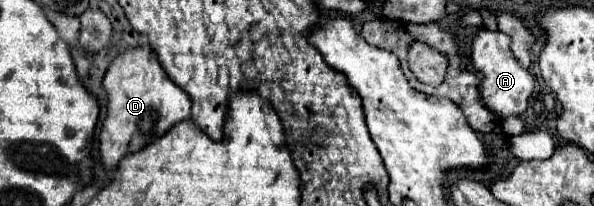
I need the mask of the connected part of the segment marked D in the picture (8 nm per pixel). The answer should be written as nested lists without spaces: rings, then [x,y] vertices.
[[[149,44],[129,48],[115,56],[103,78],[103,86],[109,96],[107,116],[99,134],[99,152],[105,168],[115,168],[127,154],[145,148],[149,142],[163,136],[173,124],[191,118],[189,94],[169,80]]]

